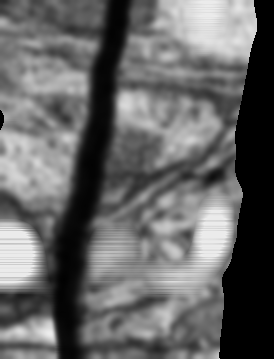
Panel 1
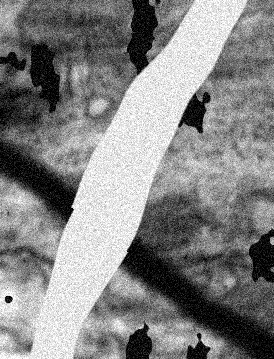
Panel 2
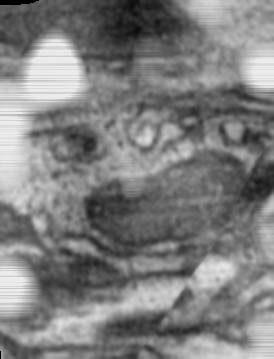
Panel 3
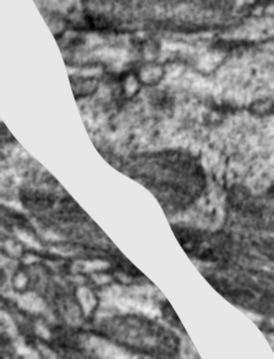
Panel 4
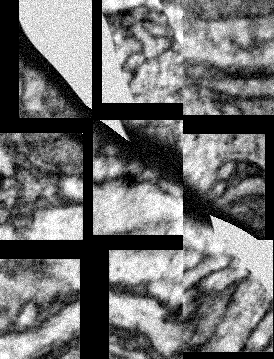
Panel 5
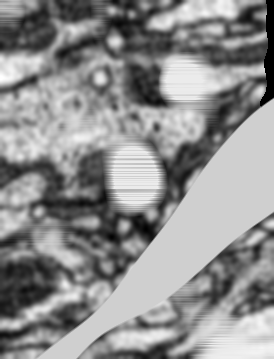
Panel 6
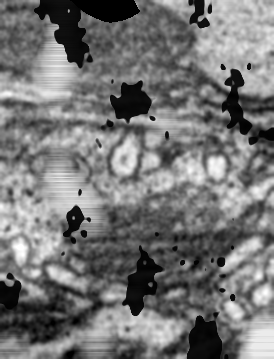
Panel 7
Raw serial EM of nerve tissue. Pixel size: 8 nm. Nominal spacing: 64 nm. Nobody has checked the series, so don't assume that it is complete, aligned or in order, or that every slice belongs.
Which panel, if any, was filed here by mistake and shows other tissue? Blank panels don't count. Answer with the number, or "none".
none

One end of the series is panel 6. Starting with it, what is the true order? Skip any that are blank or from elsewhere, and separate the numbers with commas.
6, 2, 4, 1, 7, 3, 5

